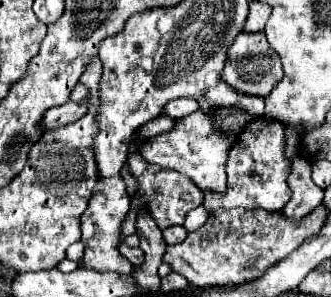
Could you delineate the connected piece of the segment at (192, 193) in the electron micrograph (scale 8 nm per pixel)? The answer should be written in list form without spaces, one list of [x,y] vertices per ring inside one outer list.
[[[139,150],[137,152],[131,152],[129,158],[127,158],[127,164],[129,164],[129,172],[131,176],[135,176],[139,180],[139,186],[137,186],[137,192],[131,200],[131,208],[127,212],[127,220],[123,222],[123,238],[135,234],[135,216],[139,212],[139,206],[145,206],[147,212],[155,218],[157,226],[161,230],[173,226],[173,224],[183,224],[185,222],[185,216],[189,210],[197,208],[203,204],[203,192],[199,192],[195,188],[195,184],[191,184],[191,180],[187,180],[183,174],[179,172],[173,172],[173,170],[161,170],[161,168],[155,168],[151,164],[147,164],[147,160],[141,158]]]

